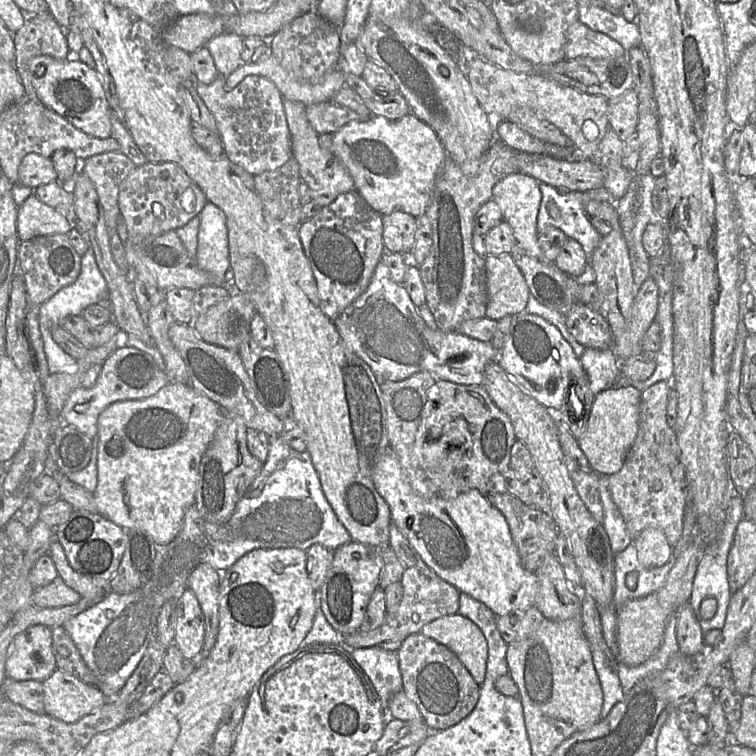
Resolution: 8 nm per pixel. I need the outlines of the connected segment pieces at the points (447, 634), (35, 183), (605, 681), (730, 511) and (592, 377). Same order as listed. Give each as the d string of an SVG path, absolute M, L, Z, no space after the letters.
M455 613L424 625L420 633L450 649L479 686L484 682L488 643L474 622Z
M37 153L27 154L18 169L16 182L36 189L39 185L57 180L52 157L45 157Z
M592 651L592 660L602 687L603 705L601 719L604 719L613 706L624 699L624 691L617 670L608 663L602 652Z
M734 494L726 509L726 519L720 531L718 538L710 545L704 547L702 559L698 565L697 572L693 581L692 592L689 604L694 614L699 618L700 605L704 599L713 597L718 602L718 608L712 619L699 619L702 633L705 635L711 629L721 630L725 624L727 609L732 596L729 587L727 573L727 559L730 547L733 543L736 526L743 518L743 500L739 494Z
M588 347L580 357L580 362L587 374L594 396L616 386L619 382L620 361L612 348Z

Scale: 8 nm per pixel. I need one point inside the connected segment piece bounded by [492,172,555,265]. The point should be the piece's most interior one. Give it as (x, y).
(518, 195)

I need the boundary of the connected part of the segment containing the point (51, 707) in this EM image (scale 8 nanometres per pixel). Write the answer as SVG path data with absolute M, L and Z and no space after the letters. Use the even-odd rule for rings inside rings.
M59 668L42 681L42 685L44 713L66 723L77 722L107 701L96 686Z

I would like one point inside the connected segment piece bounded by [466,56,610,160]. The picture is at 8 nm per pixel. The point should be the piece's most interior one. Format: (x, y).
(583, 117)

